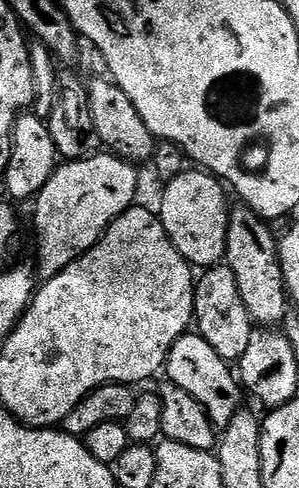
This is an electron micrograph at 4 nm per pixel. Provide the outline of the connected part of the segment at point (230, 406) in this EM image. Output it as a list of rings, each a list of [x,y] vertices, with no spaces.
[[[197,333],[183,335],[173,345],[167,355],[165,375],[170,382],[185,389],[185,393],[189,393],[189,397],[193,397],[193,401],[197,401],[201,409],[205,409],[209,421],[217,429],[227,427],[229,421],[233,421],[233,417],[244,406],[245,391],[232,364],[217,357],[213,345],[209,345],[209,341],[205,341]]]

